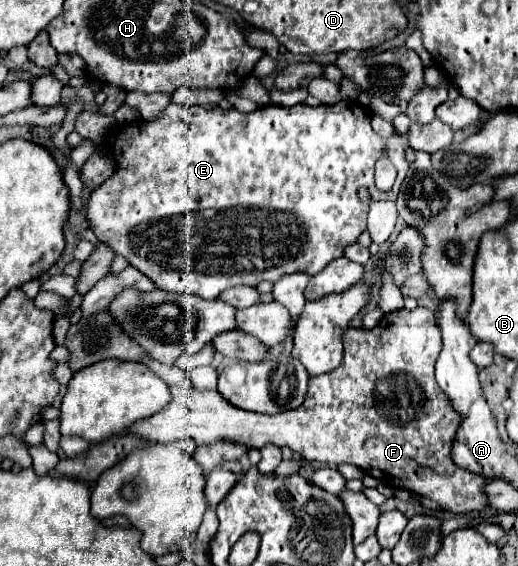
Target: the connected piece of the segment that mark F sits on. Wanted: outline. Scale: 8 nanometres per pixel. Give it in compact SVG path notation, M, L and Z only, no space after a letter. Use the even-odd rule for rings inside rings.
M416 307L416 309L398 309L398 311L392 311L392 313L386 313L382 317L382 321L378 323L378 327L372 329L372 331L362 331L362 329L352 329L352 327L346 329L344 335L342 335L342 343L344 343L344 353L342 353L340 367L336 367L336 369L332 369L324 375L310 377L306 399L298 409L284 411L284 413L278 413L278 415L262 415L262 413L252 413L252 411L244 411L244 409L238 409L234 405L228 405L228 401L224 401L224 397L220 397L218 391L198 391L198 389L192 389L192 387L174 387L172 389L172 401L160 413L154 413L146 419L136 421L128 429L128 433L136 435L140 439L144 437L144 441L150 443L150 445L152 443L172 443L172 441L180 441L180 439L188 439L188 437L194 439L198 445L208 445L208 441L228 439L228 441L240 441L240 443L244 443L248 447L254 447L254 449L260 449L268 443L274 443L278 447L290 447L294 453L300 453L306 461L326 463L328 467L336 467L340 463L352 463L352 465L360 467L364 473L376 477L380 483L386 483L386 485L392 485L392 487L402 487L402 489L408 489L410 493L416 493L420 497L428 497L428 499L436 501L438 505L442 505L446 511L452 511L452 513L480 513L480 511L486 511L488 503L486 503L486 497L482 495L482 487L484 487L484 483L488 483L488 479L480 477L476 473L468 473L466 469L460 469L450 457L450 445L452 445L452 437L456 435L460 415L452 409L452 405L444 397L444 393L440 393L440 387L436 385L436 379L434 379L434 363L436 363L438 353L442 349L442 335L440 335L440 327L438 327L434 311L426 309L426 307Z

